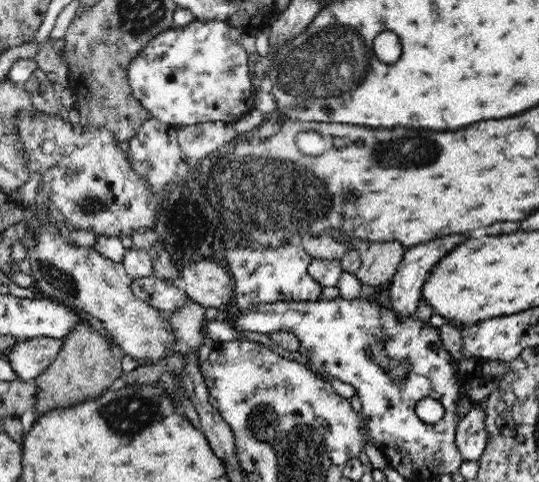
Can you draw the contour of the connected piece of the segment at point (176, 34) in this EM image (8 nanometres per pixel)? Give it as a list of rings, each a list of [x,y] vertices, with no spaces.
[[[195,20],[187,26],[169,28],[157,34],[129,64],[127,77],[133,97],[151,113],[152,119],[171,123],[177,128],[197,123],[239,121],[252,108],[250,96],[253,93],[251,74],[247,67],[249,58],[241,45],[242,33],[243,30],[221,20]]]

